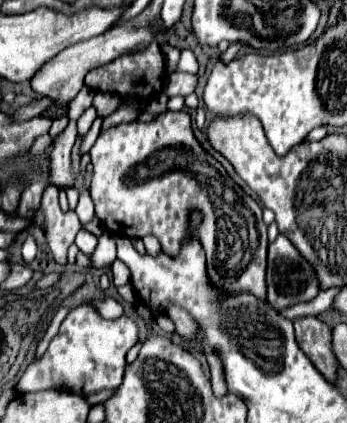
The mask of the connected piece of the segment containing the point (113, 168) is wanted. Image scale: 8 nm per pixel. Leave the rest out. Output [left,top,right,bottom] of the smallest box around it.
[90,111,268,299]

